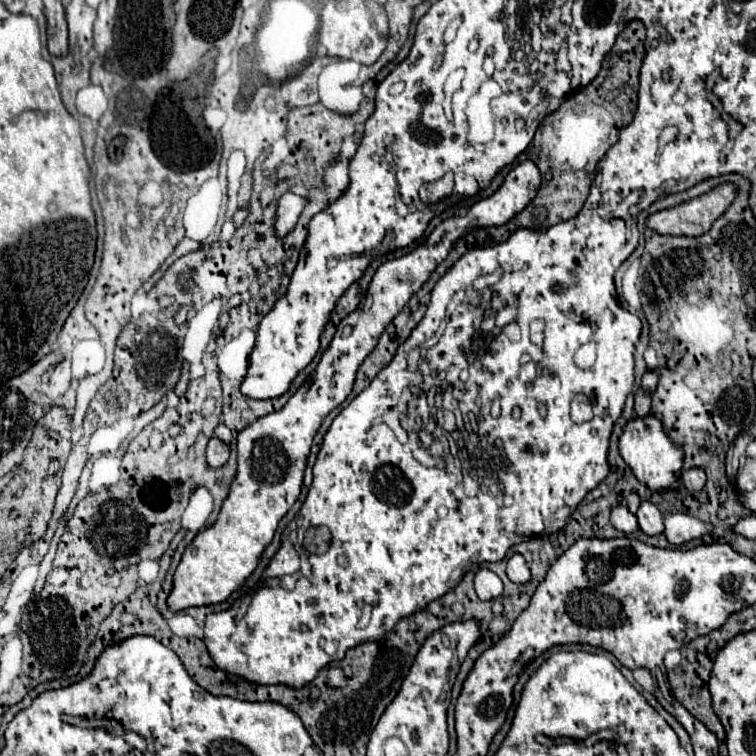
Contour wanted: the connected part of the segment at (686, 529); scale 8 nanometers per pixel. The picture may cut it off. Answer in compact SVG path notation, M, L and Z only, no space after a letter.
M666 514L664 518L664 536L674 546L680 546L692 538L700 538L706 532L710 532L710 524L704 524L692 516Z

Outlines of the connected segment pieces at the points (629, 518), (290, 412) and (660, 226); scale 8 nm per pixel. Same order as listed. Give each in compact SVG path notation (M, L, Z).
M614 506L612 508L612 514L610 514L610 524L616 528L616 530L620 530L622 528L622 532L625 534L631 534L638 528L638 522L636 522L636 516L632 514L626 508L624 510L624 506Z
M524 160L508 172L502 186L492 196L472 204L464 216L452 216L442 220L432 230L428 240L416 246L412 252L380 264L368 286L372 306L368 310L356 310L354 314L348 314L348 332L334 334L330 346L322 354L312 374L312 384L308 386L304 396L298 390L284 404L282 410L266 414L238 432L236 480L232 480L232 488L222 502L216 522L198 532L194 540L186 546L182 560L174 572L172 592L166 600L170 610L178 612L190 606L218 604L246 582L246 578L254 572L262 550L272 542L278 522L300 496L302 474L314 434L318 432L326 414L340 406L352 392L356 372L364 358L378 344L384 328L406 306L412 294L420 290L420 286L430 278L434 268L446 258L450 248L470 230L470 226L484 228L506 224L512 216L522 212L534 200L538 188L540 172L532 160Z
M720 184L696 200L688 200L674 208L650 214L646 226L658 234L668 236L702 236L712 228L714 220L726 212L734 198L736 186Z

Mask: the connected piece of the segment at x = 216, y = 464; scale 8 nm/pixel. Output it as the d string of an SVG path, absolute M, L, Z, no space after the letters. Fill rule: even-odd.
M212 436L212 438L208 440L206 458L208 458L208 464L210 464L212 468L220 468L220 466L224 466L224 464L228 462L228 446L226 446L220 438Z

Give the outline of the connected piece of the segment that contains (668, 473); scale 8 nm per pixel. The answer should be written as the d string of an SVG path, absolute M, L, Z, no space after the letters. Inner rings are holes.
M646 370L642 376L642 386L636 394L636 414L642 418L634 418L628 420L626 426L622 428L622 434L618 438L618 452L624 458L624 462L632 468L634 476L648 486L654 492L664 492L664 490L672 490L672 488L680 488L680 474L682 474L682 466L684 466L684 450L680 448L680 444L674 444L668 434L664 432L662 422L654 416L648 414L650 412L650 396L654 392L658 384L658 372L656 370Z

